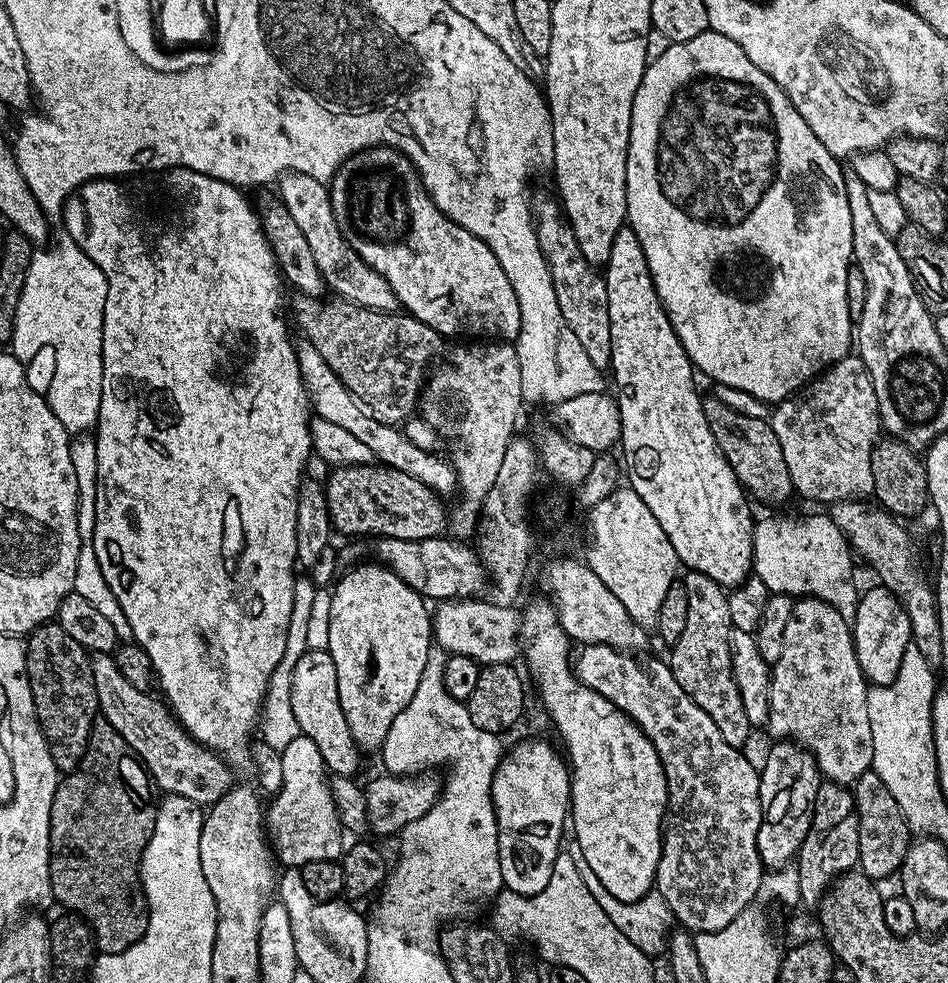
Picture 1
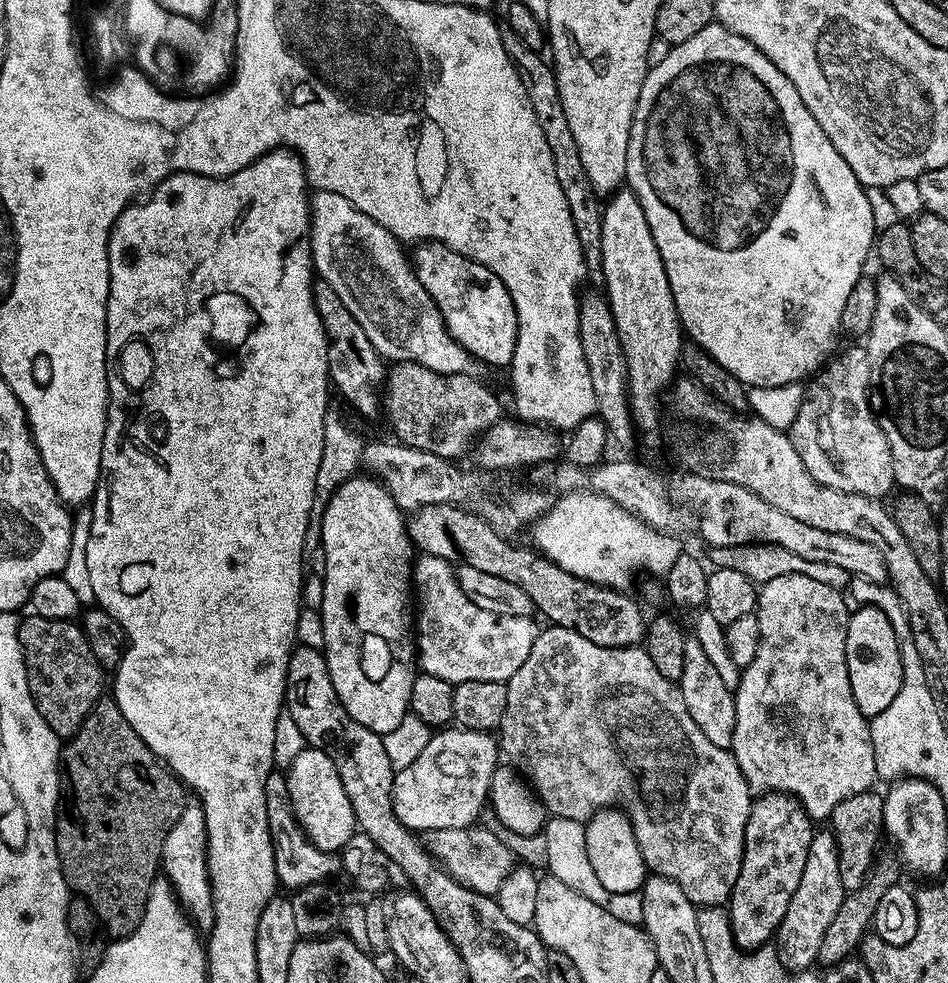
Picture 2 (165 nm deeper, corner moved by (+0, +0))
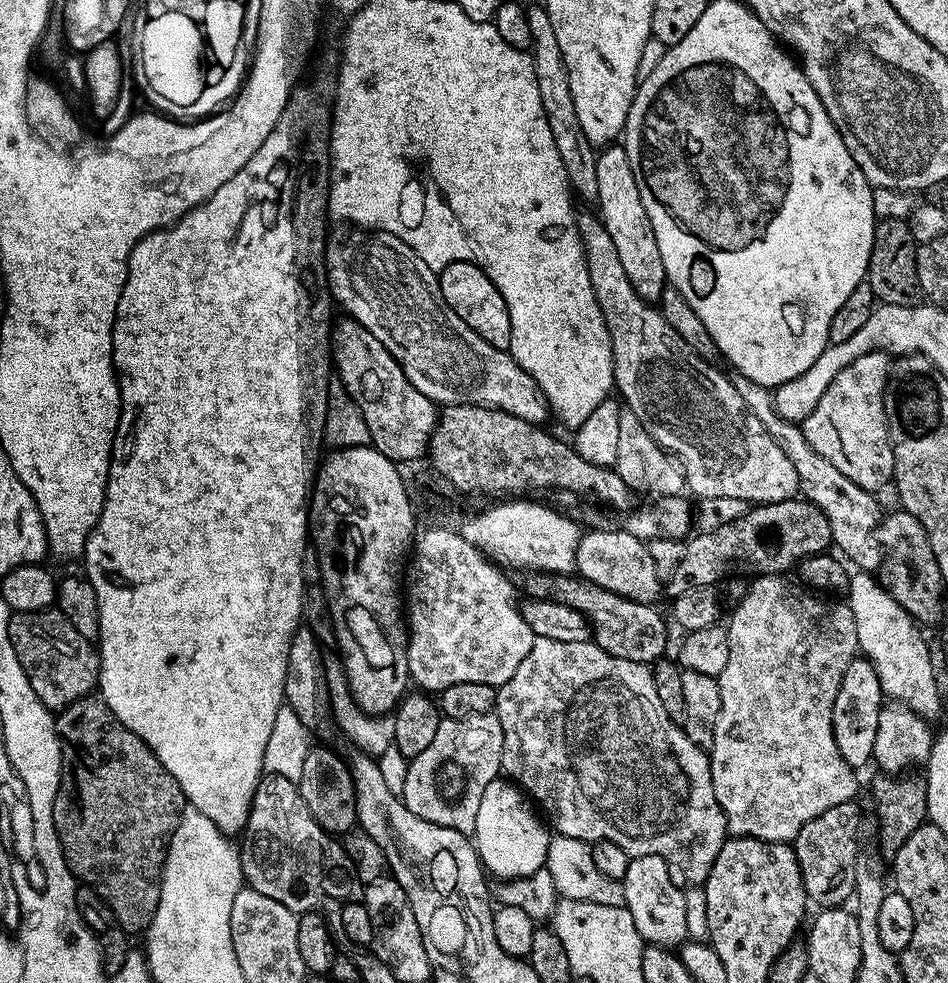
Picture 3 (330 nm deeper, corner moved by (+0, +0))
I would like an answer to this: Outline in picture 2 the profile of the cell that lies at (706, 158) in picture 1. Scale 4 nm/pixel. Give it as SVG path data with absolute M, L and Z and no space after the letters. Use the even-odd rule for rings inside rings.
M713 22L702 30L698 30L698 34L694 34L694 38L686 38L686 42L671 45L667 57L658 66L649 68L648 77L642 82L638 106L632 115L630 142L626 154L626 184L638 198L638 202L642 202L646 222L650 222L650 234L654 234L658 254L662 254L662 262L666 266L666 278L670 282L670 290L674 298L676 313L680 316L683 335L691 343L702 346L702 350L706 350L706 354L710 354L710 358L714 358L714 362L718 362L718 366L726 366L726 370L730 370L730 374L734 374L734 378L738 378L748 388L799 384L815 376L828 363L830 357L837 351L836 336L841 335L842 306L846 303L850 290L854 290L854 282L858 282L860 277L865 275L864 263L867 262L868 256L870 260L870 253L873 251L878 229L874 226L874 214L870 214L870 202L864 185L858 182L854 170L850 170L850 166L846 166L846 158L842 158L842 154L838 154L838 150L834 150L834 146L830 142L830 138L826 138L822 126L818 126L818 122L814 122L814 114L810 114L810 110L806 110L802 98L798 98L798 90L794 90L794 82L790 82L790 78L786 78L786 74L782 74L782 70L778 70L778 66L774 66L774 62L770 62L770 58L766 58L766 54L762 54L758 50L758 46L754 46L754 42L746 42L746 38L734 34L729 28L723 28L719 22Z

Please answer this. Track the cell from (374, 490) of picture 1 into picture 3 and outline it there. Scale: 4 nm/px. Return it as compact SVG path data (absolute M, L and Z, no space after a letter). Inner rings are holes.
M525 571L523 576L525 597L562 602L562 606L578 610L578 614L588 619L588 625L592 628L592 640L602 650L606 650L607 654L651 666L667 653L664 651L668 648L670 624L668 620L664 621L659 607L631 600L628 596L620 596L604 585L595 584L576 574Z

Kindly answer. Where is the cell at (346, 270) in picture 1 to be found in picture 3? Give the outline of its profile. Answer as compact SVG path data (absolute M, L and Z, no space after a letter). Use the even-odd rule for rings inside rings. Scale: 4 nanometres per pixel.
M336 226L336 229L333 232L331 229L326 236L324 264L328 267L328 287L333 301L339 307L341 304L348 311L345 313L351 319L356 320L362 326L366 326L366 330L370 330L370 334L374 334L374 338L378 338L378 342L383 348L390 350L392 357L402 366L402 370L406 374L408 381L418 390L422 390L422 394L426 394L426 398L436 401L437 405L440 406L477 404L478 406L486 406L487 408L497 408L506 414L514 414L531 424L543 425L545 423L544 419L549 419L550 409L548 407L548 400L542 394L538 382L534 382L534 378L530 378L530 374L526 374L526 370L522 370L522 366L518 366L518 362L513 358L511 351L490 346L490 342L486 342L478 334L474 334L474 330L470 330L470 326L466 326L466 322L462 322L462 318L458 318L458 314L454 314L454 310L450 310L446 298L442 298L442 290L440 289L437 273L432 272L430 266L426 266L426 262L422 262L422 258L418 258L418 254L414 249L406 246L406 242L402 242L402 238L394 238L394 234L374 232L355 226Z

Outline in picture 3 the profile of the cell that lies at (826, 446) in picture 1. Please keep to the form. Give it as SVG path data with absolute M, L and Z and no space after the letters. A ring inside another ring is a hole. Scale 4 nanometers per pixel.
M871 352L862 354L862 358L854 358L854 362L830 382L830 390L822 394L818 406L814 406L814 414L810 414L802 425L806 442L810 442L826 462L842 470L850 482L873 494L879 493L879 488L887 484L889 487L894 476L894 454L884 409L884 392L888 388L892 366L887 352Z

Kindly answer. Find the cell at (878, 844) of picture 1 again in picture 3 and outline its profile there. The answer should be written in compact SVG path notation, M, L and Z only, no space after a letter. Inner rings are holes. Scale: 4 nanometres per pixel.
M856 802L830 806L818 818L810 818L794 841L798 866L802 870L804 892L821 909L838 908L853 899L856 890L856 867L860 844L860 808Z

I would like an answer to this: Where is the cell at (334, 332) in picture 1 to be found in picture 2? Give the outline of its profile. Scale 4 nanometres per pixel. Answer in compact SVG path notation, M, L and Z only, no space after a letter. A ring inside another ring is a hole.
M414 362L393 363L387 369L386 387L382 392L382 412L385 417L388 415L388 424L393 432L391 435L399 443L411 448L438 454L444 460L459 461L459 456L464 456L467 452L469 455L470 449L484 435L485 430L502 418L499 398L482 381L483 379L462 374L440 376L434 370Z

